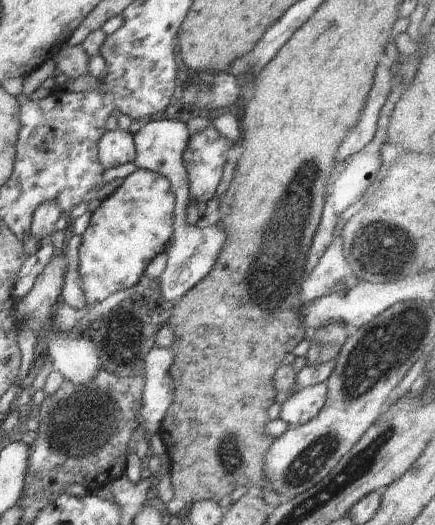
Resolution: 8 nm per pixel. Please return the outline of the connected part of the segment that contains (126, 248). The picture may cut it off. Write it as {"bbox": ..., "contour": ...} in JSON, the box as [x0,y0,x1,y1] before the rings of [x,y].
{"bbox":[79,169,175,308],"contour":[[[145,169],[126,177],[119,188],[102,200],[81,235],[83,243],[79,247],[79,273],[89,308],[139,283],[151,259],[165,251],[173,235],[173,207],[175,195],[169,180]]]}

